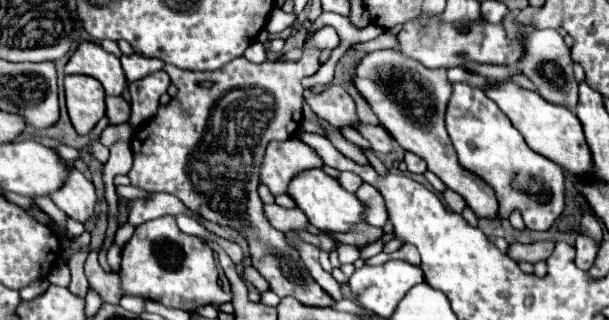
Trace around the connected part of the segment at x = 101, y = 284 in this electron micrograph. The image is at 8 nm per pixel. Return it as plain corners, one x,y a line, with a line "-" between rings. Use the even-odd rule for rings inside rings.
90,252
88,254
88,258
84,262
84,272
86,272
88,284
92,284
94,292
98,292
98,296
104,302
118,304
118,300
122,298
120,278
118,278
118,274
102,270
102,266
98,264
98,252

